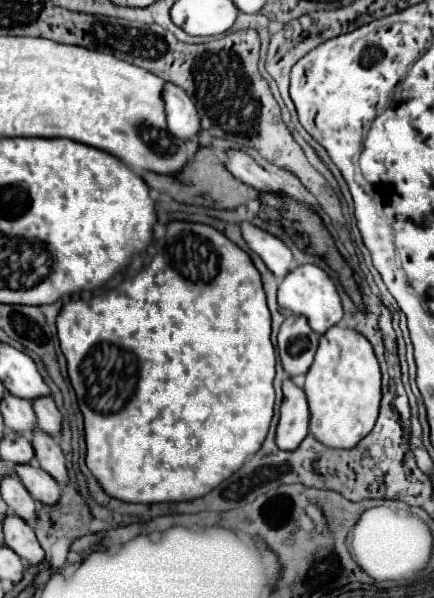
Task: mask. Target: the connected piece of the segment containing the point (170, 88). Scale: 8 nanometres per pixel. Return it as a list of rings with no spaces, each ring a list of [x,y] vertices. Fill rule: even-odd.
[[[165,83],[163,99],[167,103],[167,125],[179,139],[197,141],[201,133],[201,117],[191,97],[171,83]]]

